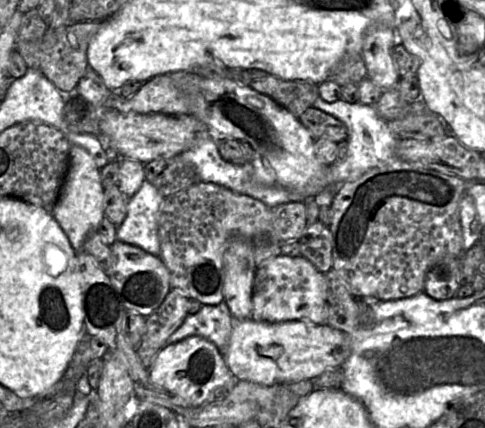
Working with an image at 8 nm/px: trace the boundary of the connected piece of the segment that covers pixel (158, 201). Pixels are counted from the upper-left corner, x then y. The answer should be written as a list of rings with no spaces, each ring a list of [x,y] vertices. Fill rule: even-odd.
[[[146,180],[129,199],[127,214],[116,229],[116,240],[161,258],[158,214],[164,199]]]

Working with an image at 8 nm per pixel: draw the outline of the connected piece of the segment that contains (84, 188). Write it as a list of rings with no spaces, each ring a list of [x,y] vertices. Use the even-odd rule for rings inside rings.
[[[72,145],[64,183],[51,214],[67,236],[75,252],[80,252],[84,249],[86,240],[93,232],[97,232],[97,227],[104,217],[103,190],[100,169],[92,156],[81,146]]]

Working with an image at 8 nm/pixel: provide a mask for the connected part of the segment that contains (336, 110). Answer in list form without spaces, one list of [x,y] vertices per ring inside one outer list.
[[[319,97],[312,107],[343,121],[348,129],[348,154],[344,160],[336,161],[327,169],[328,189],[323,190],[314,197],[319,206],[331,205],[336,194],[335,188],[340,184],[357,180],[370,169],[395,158],[396,145],[400,139],[393,134],[388,121],[378,114],[375,106],[365,105],[360,102],[348,103],[344,100],[330,103]]]

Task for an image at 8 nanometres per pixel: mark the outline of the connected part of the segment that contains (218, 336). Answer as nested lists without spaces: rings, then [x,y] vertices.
[[[224,301],[218,305],[202,305],[197,313],[186,317],[179,328],[169,336],[165,345],[191,336],[200,336],[212,342],[224,353],[233,324],[234,320]]]

